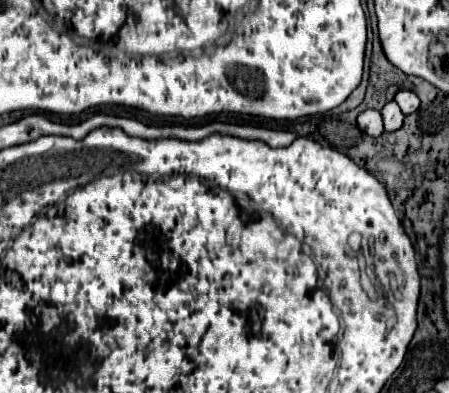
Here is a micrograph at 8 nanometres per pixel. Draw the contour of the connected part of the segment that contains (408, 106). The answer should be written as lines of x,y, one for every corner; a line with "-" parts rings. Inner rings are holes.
400,90
396,94
396,102
398,102
398,106
402,108
404,114
412,114
418,108
418,104
420,104
418,96
414,92
410,92
410,90

